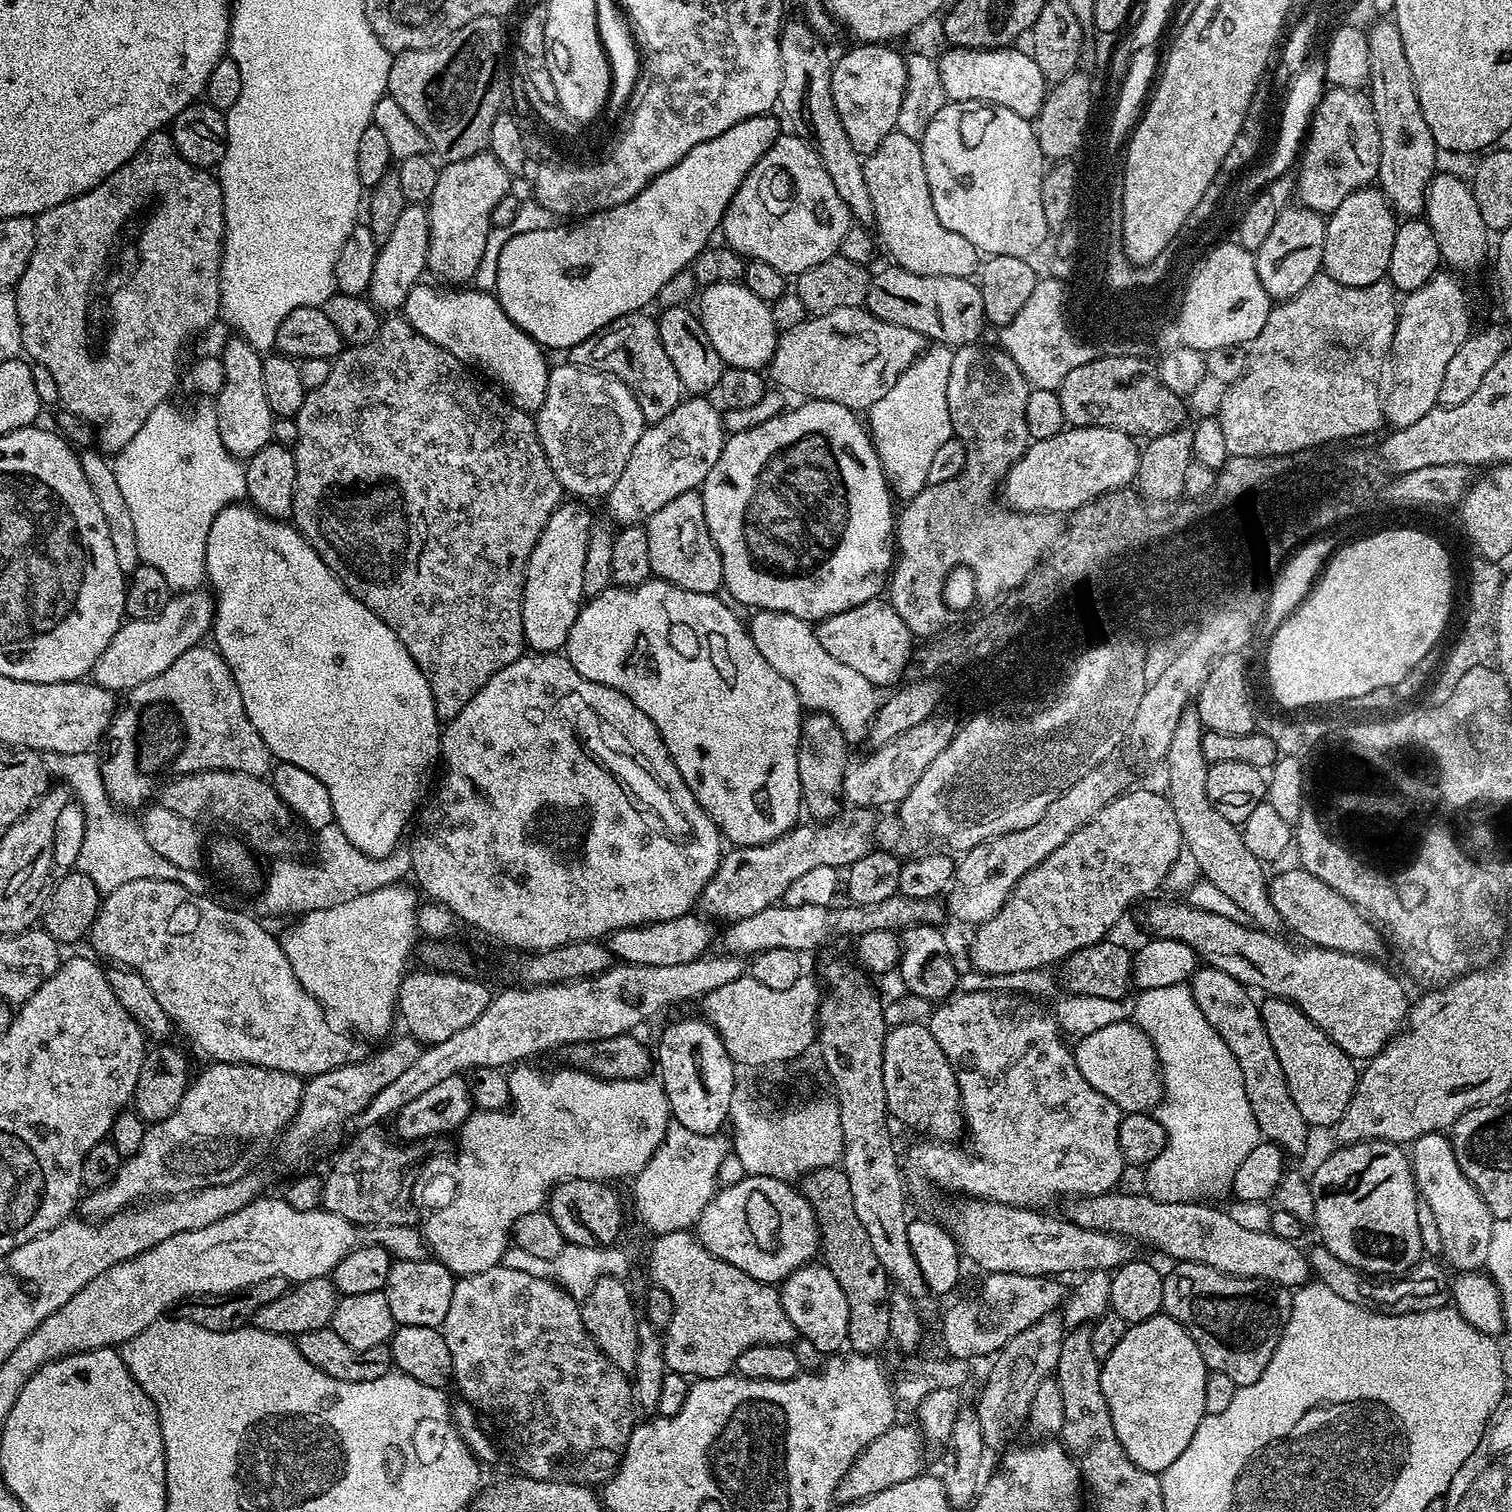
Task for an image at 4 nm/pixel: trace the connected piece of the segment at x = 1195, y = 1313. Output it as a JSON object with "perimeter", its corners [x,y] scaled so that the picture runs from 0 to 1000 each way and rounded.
{"perimeter":[[[778,835],[774,837],[776,839],[773,841],[769,842],[769,861],[771,870],[778,873],[786,880],[790,890],[792,890],[799,905],[812,909],[818,918],[823,918],[832,914],[832,911],[835,911],[835,906],[837,906],[837,903],[848,885],[851,874],[853,872],[854,854],[835,847],[825,844],[814,844],[797,836]]]}

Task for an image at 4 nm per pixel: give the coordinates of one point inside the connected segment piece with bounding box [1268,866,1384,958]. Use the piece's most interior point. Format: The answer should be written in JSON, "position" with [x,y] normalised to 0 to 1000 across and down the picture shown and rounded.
{"position":[875,607]}

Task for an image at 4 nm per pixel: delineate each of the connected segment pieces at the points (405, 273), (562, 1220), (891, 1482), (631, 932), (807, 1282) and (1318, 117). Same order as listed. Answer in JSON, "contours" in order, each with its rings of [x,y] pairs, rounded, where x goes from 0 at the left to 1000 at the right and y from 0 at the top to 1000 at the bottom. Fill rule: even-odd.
{"contours":[[[[270,135],[266,139],[258,157],[251,162],[247,180],[245,181],[245,188],[242,194],[247,204],[254,208],[259,208],[267,204],[269,197],[274,188],[278,187],[283,174],[283,138],[280,135]]],[[[372,780],[365,786],[362,794],[361,801],[366,806],[366,811],[373,817],[376,823],[382,824],[405,824],[410,817],[410,794],[404,788],[401,782],[396,780]]],[[[597,940],[587,944],[578,954],[575,954],[563,965],[563,970],[557,975],[557,978],[553,983],[552,994],[556,996],[565,995],[567,992],[571,992],[573,989],[583,988],[583,985],[589,985],[589,983],[594,983],[594,980],[599,980],[609,976],[611,967],[612,956],[610,950],[605,944],[602,944]]],[[[463,604],[449,606],[440,610],[426,611],[424,614],[412,614],[401,620],[401,626],[408,636],[425,639],[448,639],[464,634],[471,624],[471,614]]],[[[535,835],[531,839],[526,839],[515,850],[516,860],[520,866],[520,872],[525,874],[527,882],[535,886],[544,896],[553,896],[560,890],[562,866],[554,845],[549,843],[544,835]]],[[[879,58],[868,76],[861,100],[858,103],[858,110],[856,112],[857,130],[860,132],[858,133],[870,140],[880,142],[885,136],[888,136],[891,130],[896,128],[899,124],[905,124],[911,118],[912,97],[912,83],[909,78],[907,65],[901,60],[896,58]]]]}

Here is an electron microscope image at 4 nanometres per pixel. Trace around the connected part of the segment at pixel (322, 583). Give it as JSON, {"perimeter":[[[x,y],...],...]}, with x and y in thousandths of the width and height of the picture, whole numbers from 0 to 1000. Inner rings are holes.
{"perimeter":[[[161,332],[151,333],[142,343],[139,348],[139,353],[136,358],[136,384],[140,391],[144,393],[143,397],[143,406],[140,411],[140,423],[142,428],[146,432],[148,437],[152,440],[155,446],[155,451],[157,451],[157,456],[160,459],[160,467],[163,467],[163,472],[165,472],[165,478],[168,478],[168,483],[173,485],[176,493],[179,496],[183,503],[200,507],[218,525],[218,533],[220,534],[220,542],[228,552],[233,560],[239,565],[246,566],[247,568],[253,568],[262,563],[265,558],[265,552],[267,547],[272,542],[280,523],[283,521],[283,515],[286,513],[286,507],[289,507],[292,502],[291,487],[292,486],[292,478],[288,474],[287,462],[284,459],[284,454],[276,443],[274,435],[269,430],[269,427],[237,396],[232,394],[226,388],[226,385],[213,372],[213,369],[202,358],[202,356],[192,346],[187,344],[180,344],[178,341],[173,341],[169,336]]]}

